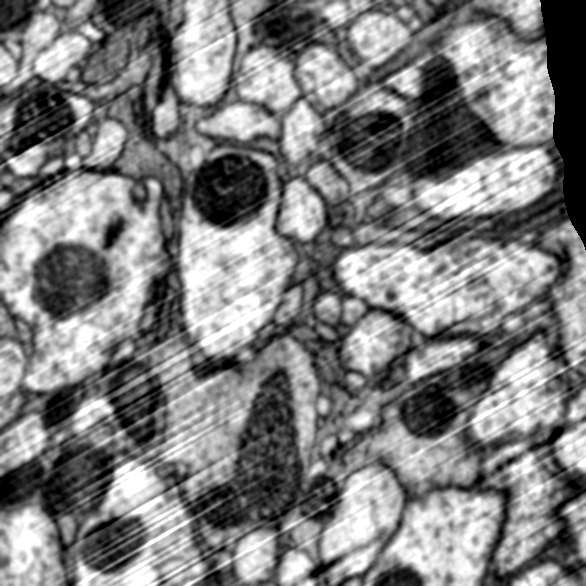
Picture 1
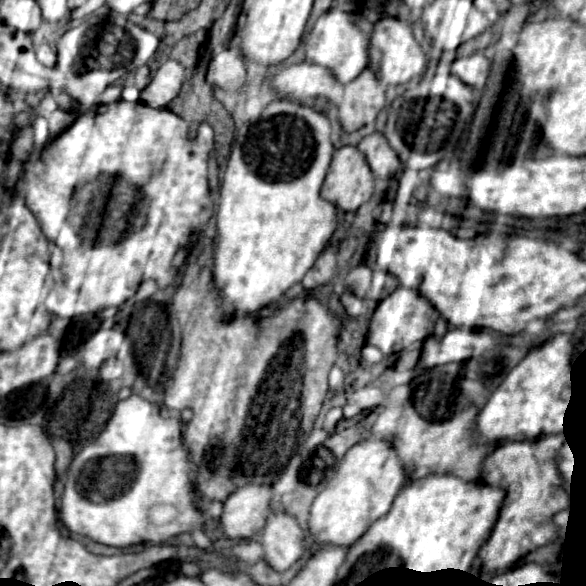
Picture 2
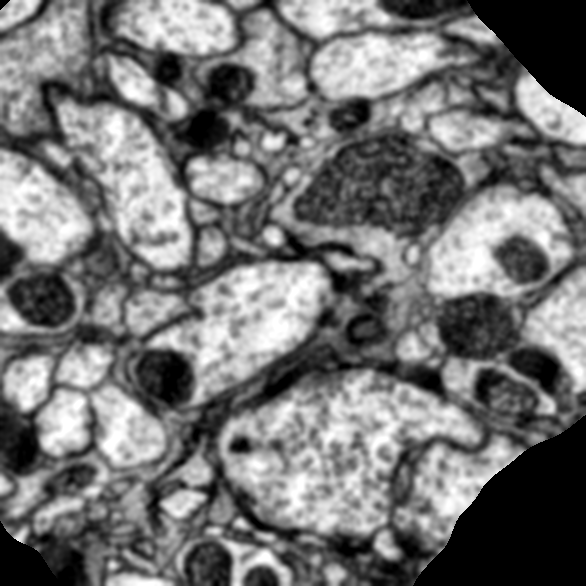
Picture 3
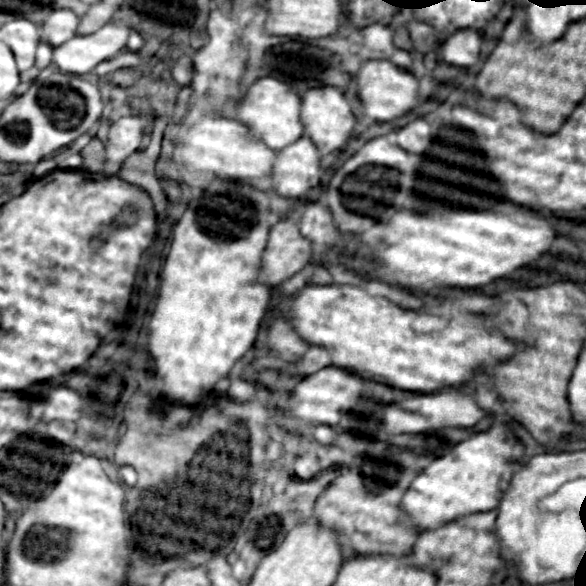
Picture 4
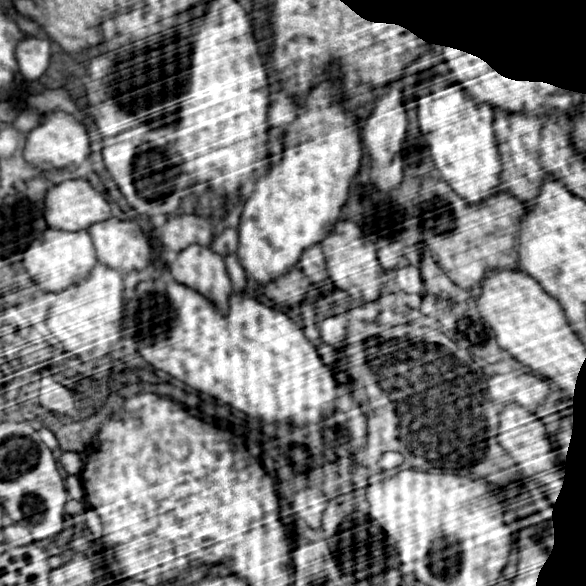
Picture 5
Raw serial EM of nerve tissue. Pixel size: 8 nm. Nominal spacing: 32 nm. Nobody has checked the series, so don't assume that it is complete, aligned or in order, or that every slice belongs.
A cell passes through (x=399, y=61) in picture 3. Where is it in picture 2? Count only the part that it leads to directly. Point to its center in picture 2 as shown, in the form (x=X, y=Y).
(x=364, y=488)

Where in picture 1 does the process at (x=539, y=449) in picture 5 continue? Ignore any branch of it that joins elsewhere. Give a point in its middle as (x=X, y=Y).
(x=255, y=559)

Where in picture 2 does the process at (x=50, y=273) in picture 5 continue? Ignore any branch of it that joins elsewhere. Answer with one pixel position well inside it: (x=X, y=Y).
(x=341, y=41)

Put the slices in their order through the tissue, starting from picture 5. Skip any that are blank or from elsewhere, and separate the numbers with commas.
5, 3, 4, 1, 2

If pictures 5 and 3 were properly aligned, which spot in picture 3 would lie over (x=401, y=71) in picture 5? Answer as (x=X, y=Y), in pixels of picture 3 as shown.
(x=91, y=36)

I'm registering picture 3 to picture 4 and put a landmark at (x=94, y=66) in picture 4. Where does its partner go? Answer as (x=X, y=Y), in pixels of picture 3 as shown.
(x=160, y=577)

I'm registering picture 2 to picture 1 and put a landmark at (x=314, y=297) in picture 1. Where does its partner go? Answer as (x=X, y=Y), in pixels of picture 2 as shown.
(x=345, y=268)

